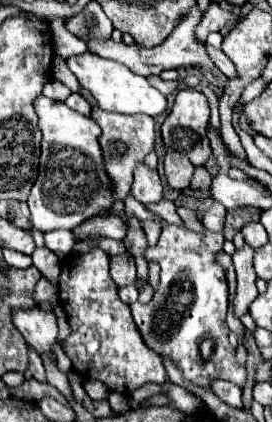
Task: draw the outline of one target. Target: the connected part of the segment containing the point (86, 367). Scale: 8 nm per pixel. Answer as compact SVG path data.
M101 248L89 254L71 254L61 262L59 298L71 324L65 354L81 376L97 378L105 382L109 390L125 396L143 384L163 384L167 380L161 358L143 346L129 306L117 296L117 284L109 276L109 256Z

